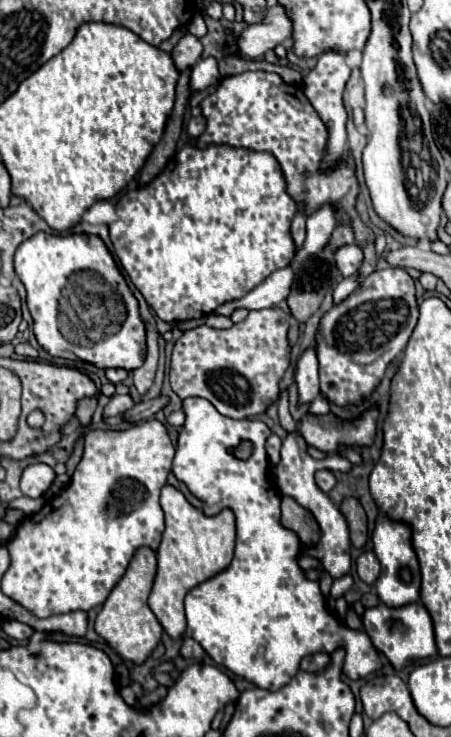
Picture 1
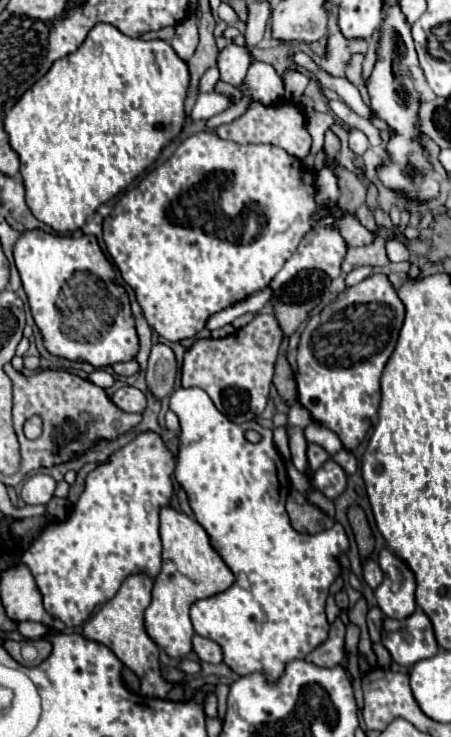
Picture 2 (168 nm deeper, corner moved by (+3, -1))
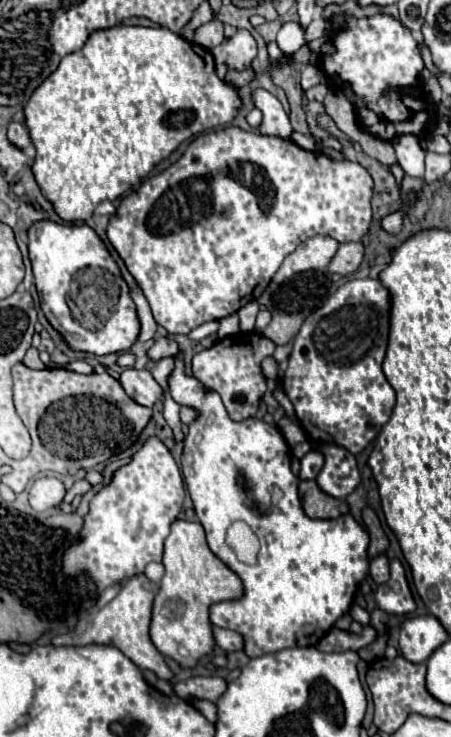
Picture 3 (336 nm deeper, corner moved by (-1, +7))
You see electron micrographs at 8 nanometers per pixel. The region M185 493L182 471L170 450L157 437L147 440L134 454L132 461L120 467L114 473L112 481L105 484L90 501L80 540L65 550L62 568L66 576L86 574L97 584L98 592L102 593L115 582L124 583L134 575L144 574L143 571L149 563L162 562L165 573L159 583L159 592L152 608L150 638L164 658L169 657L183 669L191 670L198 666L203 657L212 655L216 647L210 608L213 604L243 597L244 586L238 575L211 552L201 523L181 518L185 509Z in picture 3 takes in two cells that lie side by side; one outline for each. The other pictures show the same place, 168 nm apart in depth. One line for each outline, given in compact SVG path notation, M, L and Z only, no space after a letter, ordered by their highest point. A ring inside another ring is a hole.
M157 437L147 440L134 454L132 461L120 467L114 473L112 481L105 484L90 501L80 540L65 550L62 557L65 575L73 577L86 574L97 584L98 592L102 593L115 582L124 583L134 575L144 574L149 563L162 562L164 541L169 536L171 524L183 515L185 493L182 471L170 450Z
M178 518L171 524L170 533L164 541L162 563L165 567L163 579L160 581L159 592L155 597L150 623L150 638L156 649L177 662L185 670L198 666L203 657L213 654L216 642L213 634L214 625L210 621L210 608L213 604L234 601L243 597L244 586L238 575L233 573L219 557L209 549L205 530L201 523L189 522Z

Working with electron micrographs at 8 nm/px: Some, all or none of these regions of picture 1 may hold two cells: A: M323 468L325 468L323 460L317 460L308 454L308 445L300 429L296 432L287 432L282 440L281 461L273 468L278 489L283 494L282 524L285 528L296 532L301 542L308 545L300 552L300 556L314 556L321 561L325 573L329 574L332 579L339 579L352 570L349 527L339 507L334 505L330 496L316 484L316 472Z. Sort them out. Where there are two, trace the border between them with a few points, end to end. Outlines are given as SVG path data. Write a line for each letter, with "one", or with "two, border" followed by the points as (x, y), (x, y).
A: two, border (283, 495), (289, 495), (305, 507), (319, 525), (319, 539), (315, 543), (308, 545)

